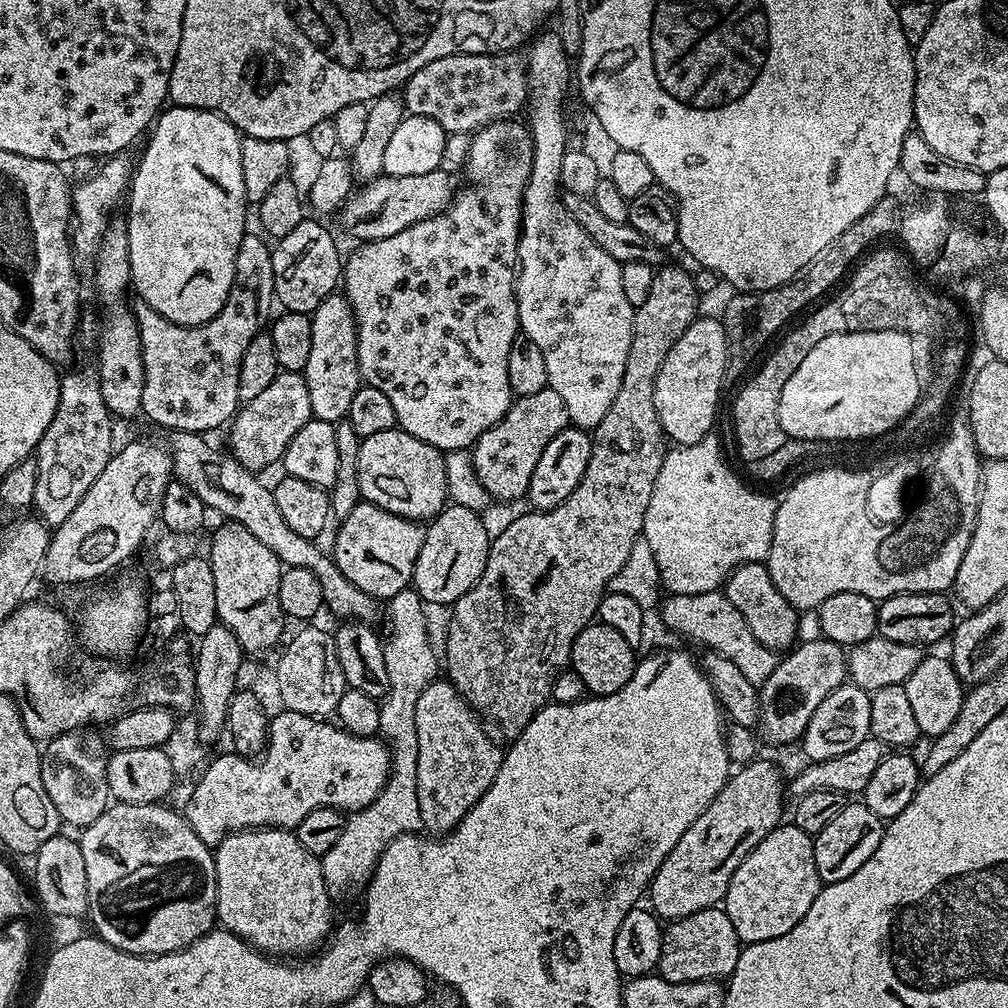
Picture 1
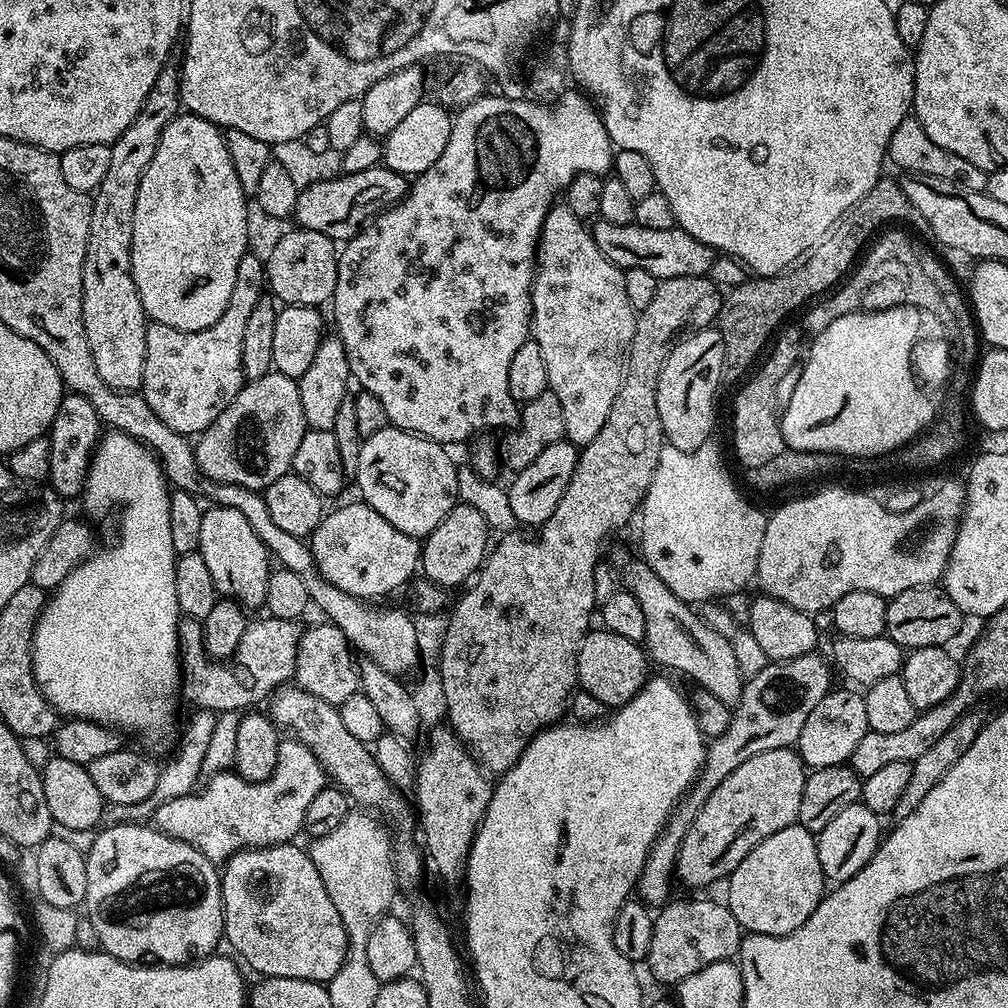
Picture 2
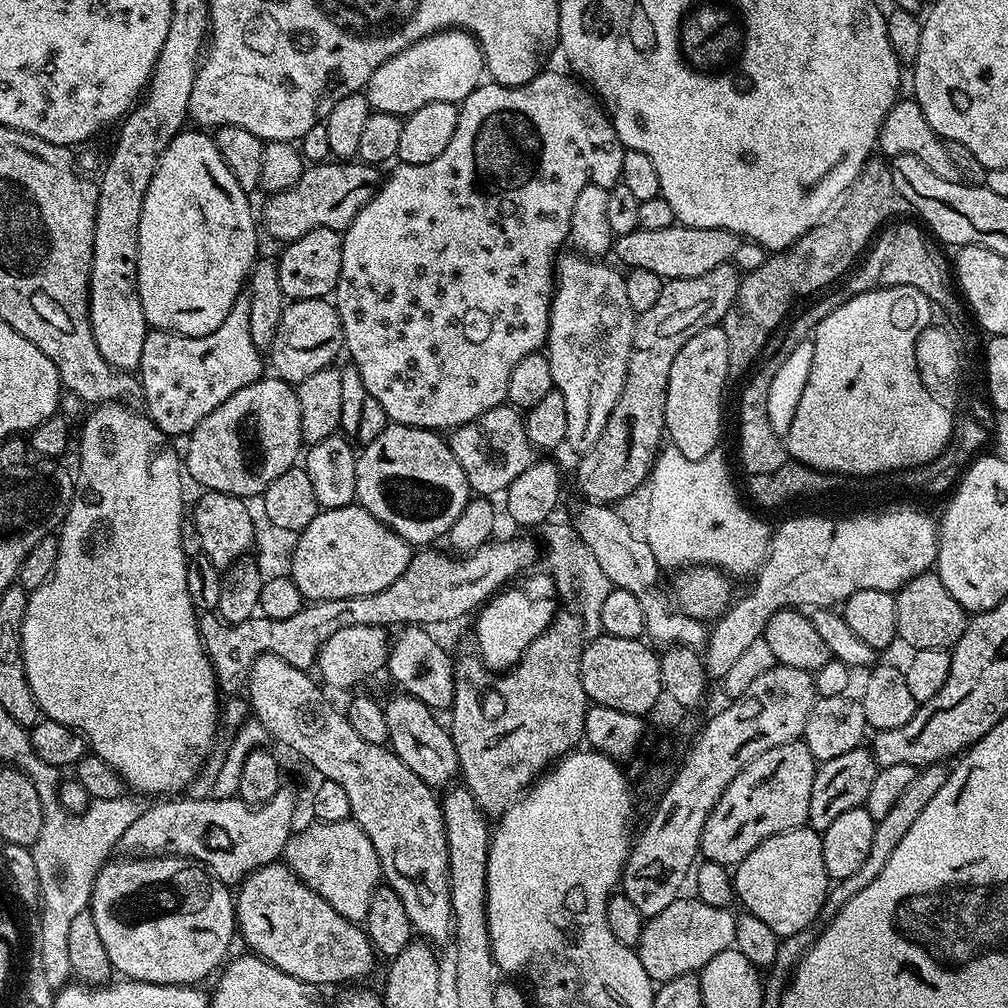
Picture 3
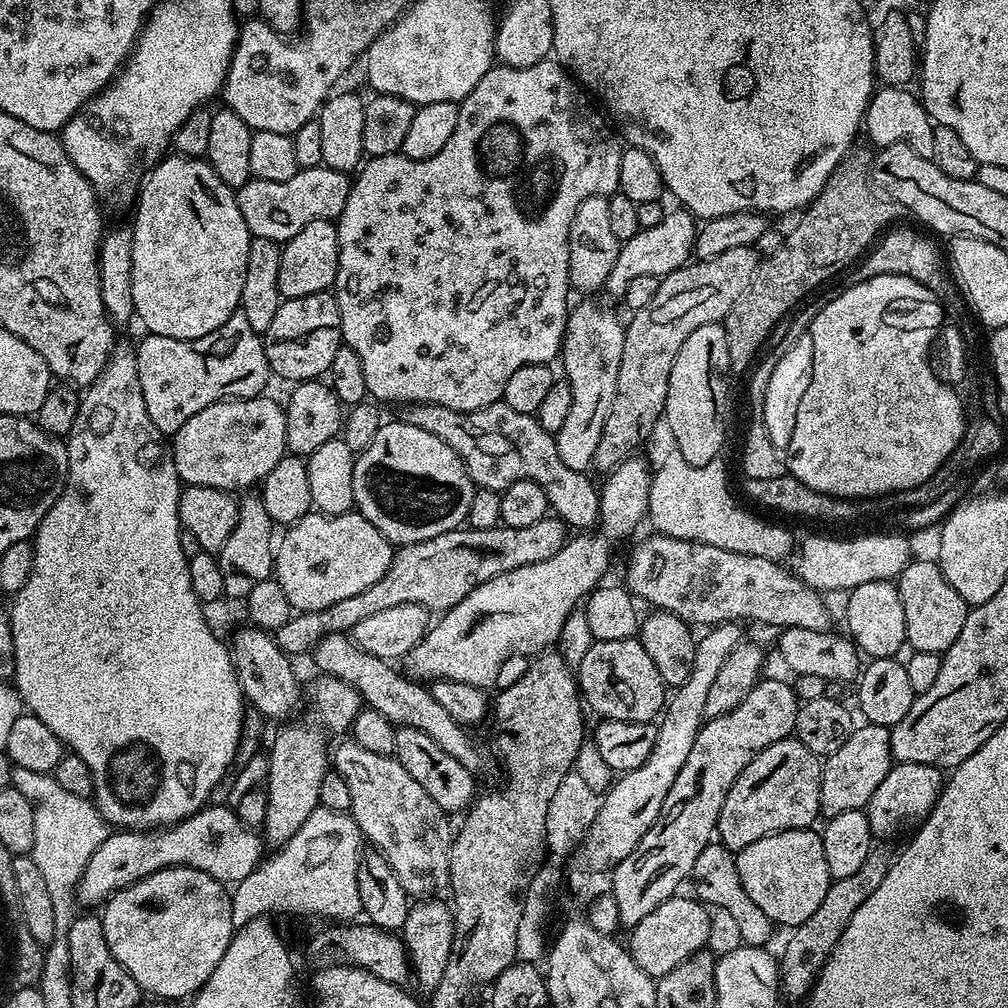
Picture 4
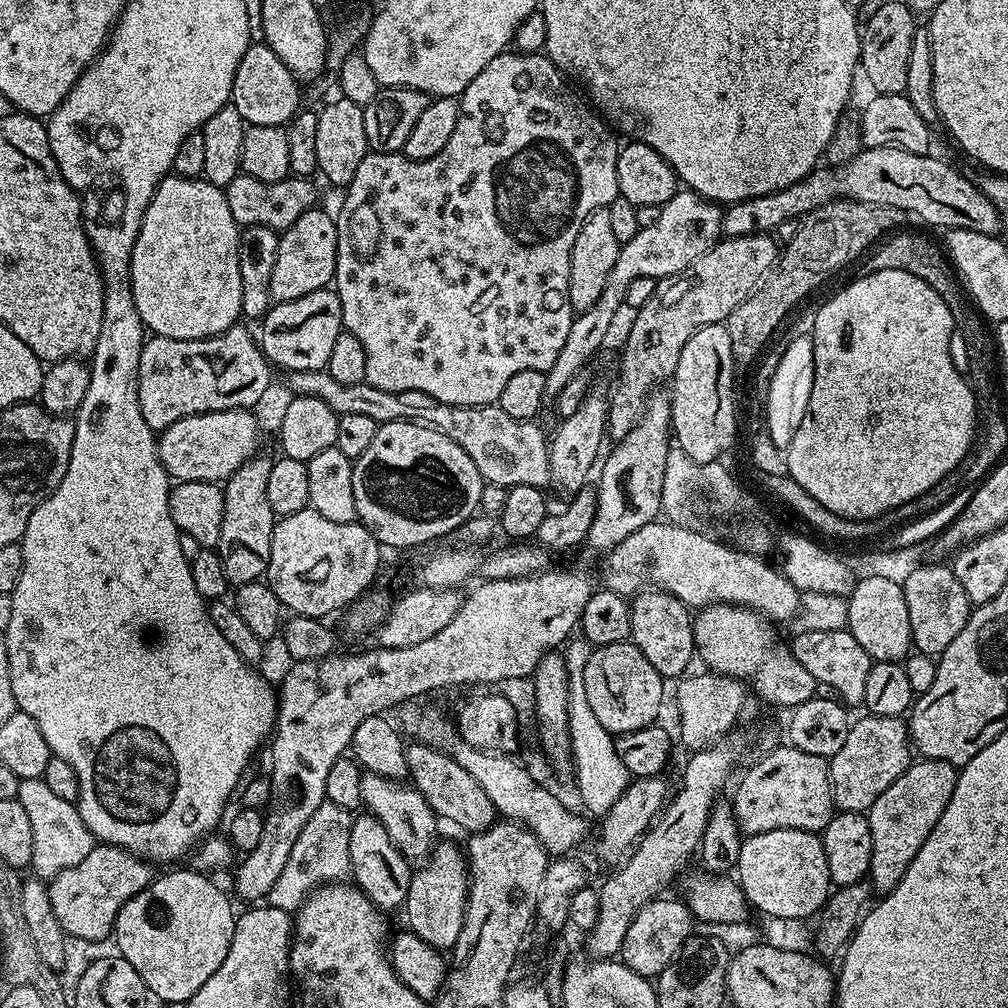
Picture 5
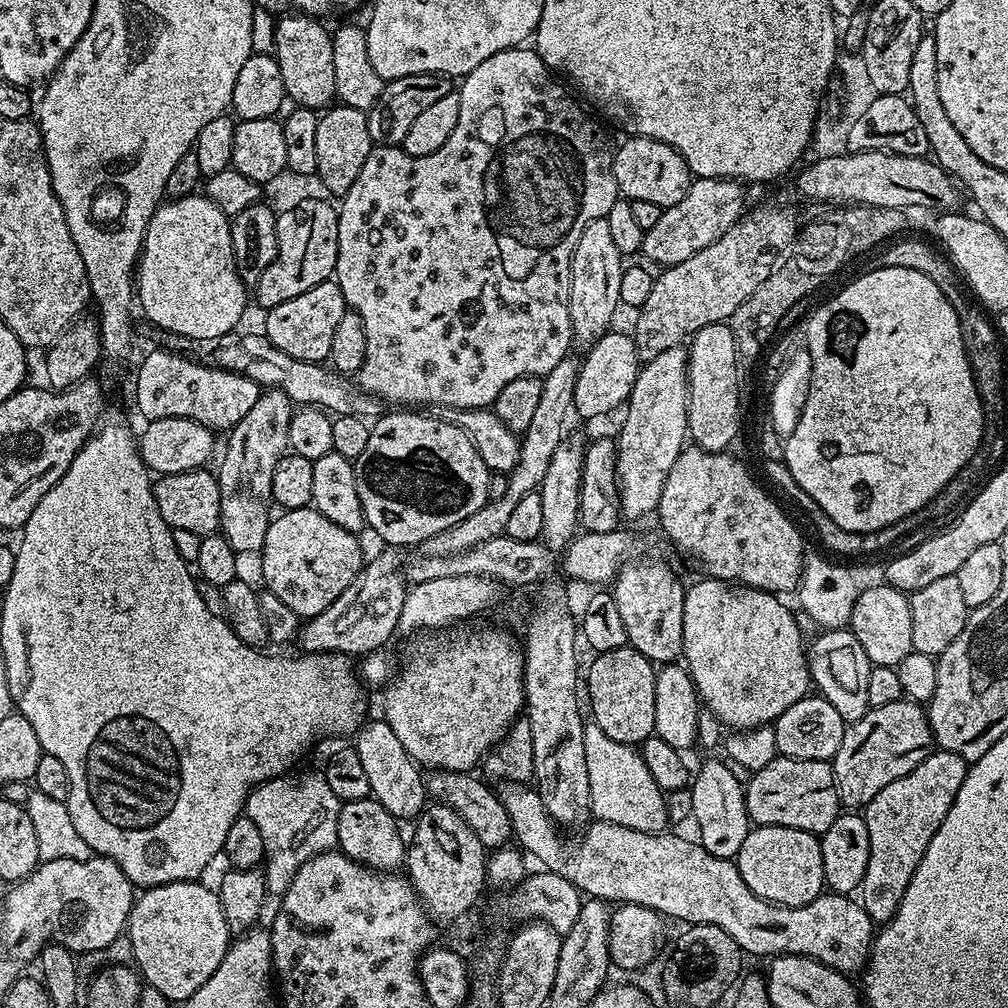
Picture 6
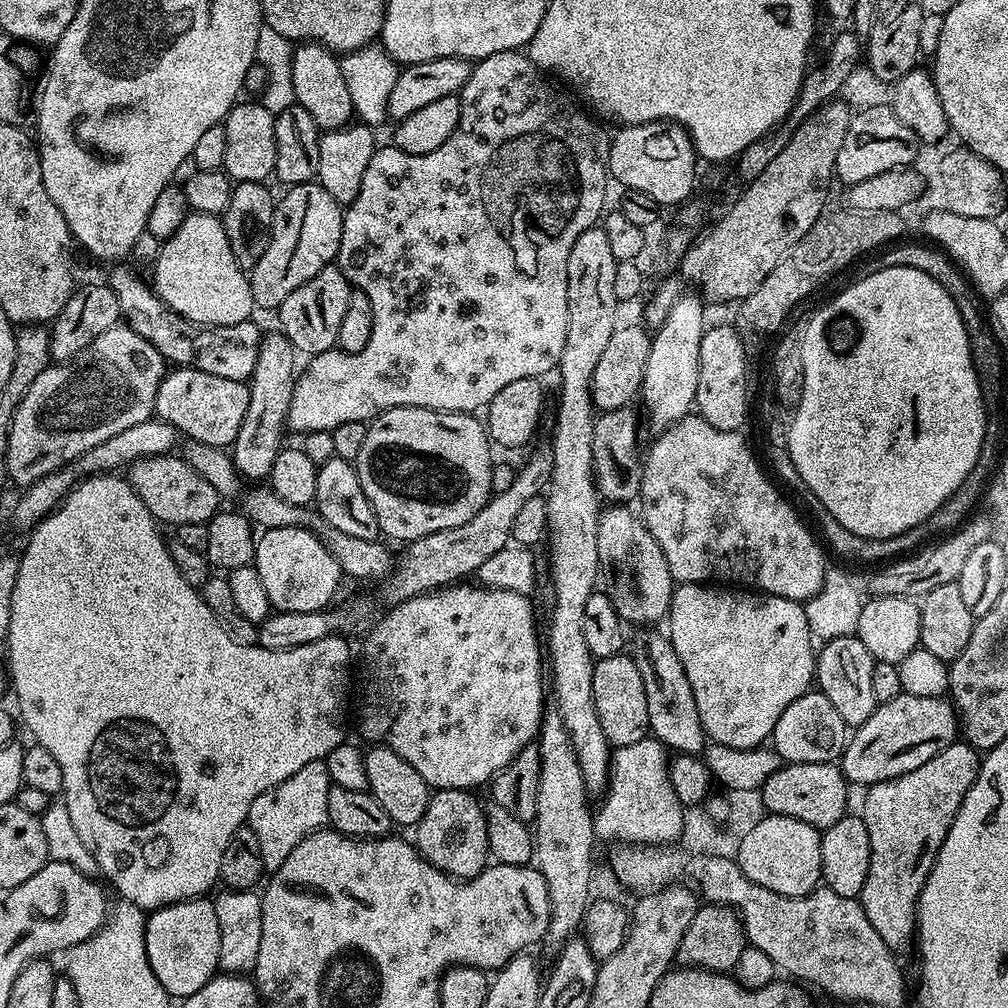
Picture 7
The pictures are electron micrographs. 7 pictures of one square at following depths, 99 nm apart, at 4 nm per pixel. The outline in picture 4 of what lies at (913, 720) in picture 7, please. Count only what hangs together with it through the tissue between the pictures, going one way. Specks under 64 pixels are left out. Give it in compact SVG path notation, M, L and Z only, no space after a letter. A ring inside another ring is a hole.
M861 723L826 757L820 773L820 810L825 817L837 816L846 810L867 809L874 790L892 769L892 733L877 724Z

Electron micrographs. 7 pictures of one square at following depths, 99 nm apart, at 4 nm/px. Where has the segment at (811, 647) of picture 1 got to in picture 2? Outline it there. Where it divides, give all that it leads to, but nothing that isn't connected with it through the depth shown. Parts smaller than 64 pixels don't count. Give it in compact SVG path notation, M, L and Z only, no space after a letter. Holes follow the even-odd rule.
M808 652L798 658L771 661L758 674L747 677L740 701L732 708L730 726L726 726L726 734L715 737L707 745L699 778L672 813L667 826L664 827L664 833L656 839L642 866L638 896L643 903L649 906L663 906L669 903L673 895L672 880L674 884L678 850L686 838L686 830L690 830L706 798L714 794L718 782L722 782L726 774L738 770L742 762L754 758L754 754L762 754L766 750L791 748L797 743L811 710L834 684L833 669L825 657L824 660L816 652Z

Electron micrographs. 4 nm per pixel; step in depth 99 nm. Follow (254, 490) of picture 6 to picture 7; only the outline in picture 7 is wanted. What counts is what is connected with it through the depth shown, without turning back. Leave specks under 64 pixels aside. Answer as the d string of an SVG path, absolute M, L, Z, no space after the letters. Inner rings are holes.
M273 330L273 332L265 331L260 338L260 349L258 350L258 362L254 366L254 370L252 371L252 378L250 383L248 384L248 389L250 390L250 406L246 406L246 418L242 418L242 426L238 429L238 438L235 442L233 442L230 446L230 455L232 457L232 461L234 462L234 466L236 467L237 472L240 473L241 477L245 481L248 480L256 480L252 482L260 482L263 481L270 474L270 470L274 466L274 458L278 455L282 447L282 441L280 439L283 438L284 432L286 433L286 425L288 423L288 411L290 410L290 398L294 394L294 386L296 385L296 378L298 372L298 364L296 368L296 359L298 359L298 353L296 347L285 338L284 333L279 330Z

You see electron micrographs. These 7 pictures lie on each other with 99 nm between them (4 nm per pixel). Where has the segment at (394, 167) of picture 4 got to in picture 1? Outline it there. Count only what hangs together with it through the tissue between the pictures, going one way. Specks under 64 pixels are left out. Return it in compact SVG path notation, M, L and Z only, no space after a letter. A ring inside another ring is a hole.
M519 119L511 120L495 120L492 124L487 124L481 128L479 132L471 137L472 140L468 144L468 157L464 160L464 176L468 179L468 185L461 187L457 191L453 201L448 205L445 212L440 212L437 216L426 218L422 222L414 222L414 226L406 226L406 230L398 230L398 234L390 234L390 238L382 238L381 240L369 240L361 243L360 248L356 248L352 253L347 253L346 259L342 264L342 295L352 307L352 317L356 320L356 341L358 342L358 366L360 367L360 379L367 387L374 390L382 390L382 394L386 394L386 399L390 401L390 406L394 406L394 414L396 415L396 423L398 427L406 434L414 434L414 438L418 438L422 442L426 442L430 446L440 449L443 453L452 451L462 451L471 449L477 438L482 434L486 434L486 430L490 430L501 420L506 414L506 410L510 410L514 399L510 390L510 378L506 378L506 361L510 359L510 346L514 346L517 336L521 335L520 319L518 318L518 302L516 301L516 255L518 254L518 242L520 241L520 219L522 218L522 210L524 209L524 188L528 185L530 178L530 170L532 169L532 133L527 123L521 122Z

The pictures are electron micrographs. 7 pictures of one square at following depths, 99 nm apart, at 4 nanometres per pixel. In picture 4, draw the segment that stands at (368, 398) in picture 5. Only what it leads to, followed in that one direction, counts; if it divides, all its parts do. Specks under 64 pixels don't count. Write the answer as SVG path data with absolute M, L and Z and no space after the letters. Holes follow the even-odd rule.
M412 402L402 416L403 423L418 426L434 438L442 438L466 466L472 483L477 488L489 488L503 492L514 482L533 480L542 486L549 509L571 529L592 530L600 519L600 494L592 485L588 472L570 470L562 458L558 458L558 446L553 433L542 430L533 414L518 414L503 402L482 406L478 410L459 412L446 406Z

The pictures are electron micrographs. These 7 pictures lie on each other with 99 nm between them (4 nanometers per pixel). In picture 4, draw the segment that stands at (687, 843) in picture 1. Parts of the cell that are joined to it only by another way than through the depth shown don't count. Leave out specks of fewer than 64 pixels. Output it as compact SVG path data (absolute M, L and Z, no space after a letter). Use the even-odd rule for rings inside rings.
M799 738L779 740L766 746L738 774L734 786L730 786L730 794L726 794L726 802L720 811L720 820L716 824L719 843L726 845L730 851L739 852L741 848L750 846L762 838L775 832L785 832L795 828L812 828L816 819L821 819L820 810L820 773L821 757L812 752Z

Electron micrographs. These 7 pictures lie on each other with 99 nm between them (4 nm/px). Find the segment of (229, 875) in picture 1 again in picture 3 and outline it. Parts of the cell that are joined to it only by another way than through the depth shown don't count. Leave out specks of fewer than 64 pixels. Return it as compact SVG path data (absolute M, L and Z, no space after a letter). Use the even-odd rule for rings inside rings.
M283 862L251 872L240 881L234 899L238 936L248 943L247 951L302 982L325 986L360 980L371 974L378 961L367 931L357 921L342 918L326 898L310 890Z

